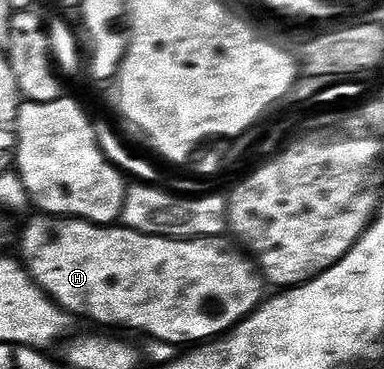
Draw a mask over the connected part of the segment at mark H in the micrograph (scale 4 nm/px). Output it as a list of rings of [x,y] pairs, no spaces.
[[[43,213],[37,214],[35,217],[37,219],[30,220],[24,227],[24,240],[20,243],[21,253],[19,252],[22,256],[24,266],[28,269],[29,275],[69,315],[73,317],[81,315],[82,318],[89,319],[92,323],[101,323],[104,326],[101,328],[116,329],[112,327],[125,327],[128,331],[141,331],[141,336],[161,339],[167,343],[199,345],[231,331],[241,319],[251,315],[262,302],[262,294],[260,295],[260,283],[262,284],[262,279],[258,274],[257,268],[239,250],[236,250],[237,252],[227,251],[226,248],[219,247],[219,242],[211,239],[167,239],[161,235],[138,233],[134,229],[123,225],[101,225],[98,223],[88,223],[85,219],[70,219],[55,215],[45,215]]]

